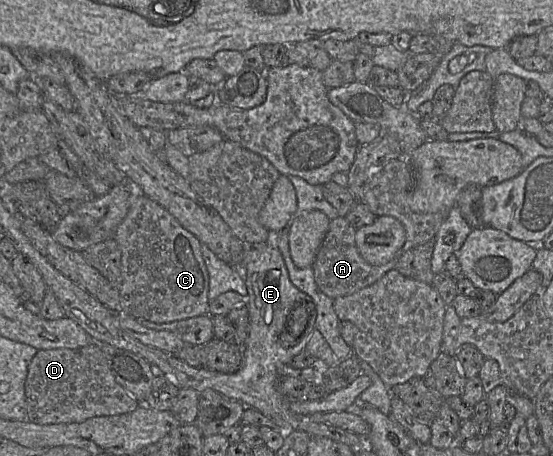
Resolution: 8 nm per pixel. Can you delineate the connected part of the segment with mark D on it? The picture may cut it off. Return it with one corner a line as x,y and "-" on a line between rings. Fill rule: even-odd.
97,344
79,349
39,350
28,365
25,397
27,420
40,425
80,423
93,417
122,415
140,405
116,382

